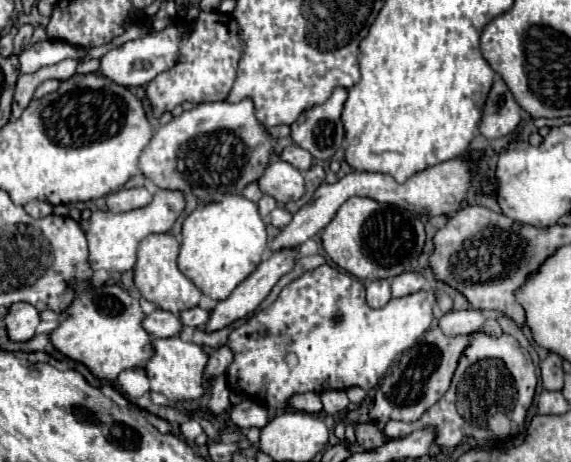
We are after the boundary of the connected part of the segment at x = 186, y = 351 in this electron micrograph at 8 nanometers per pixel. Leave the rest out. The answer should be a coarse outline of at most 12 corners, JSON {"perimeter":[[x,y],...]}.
{"perimeter":[[154,338],[152,392],[194,400],[208,392],[208,354],[182,338]]}

